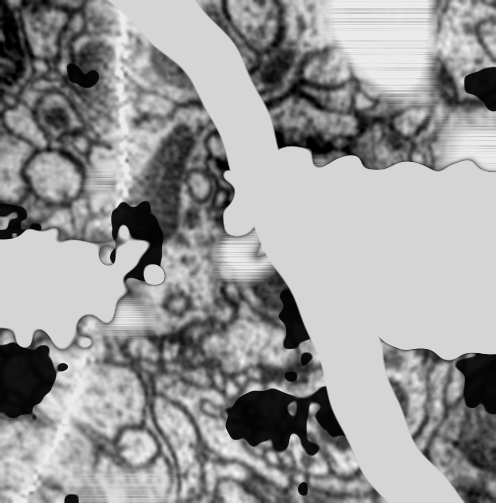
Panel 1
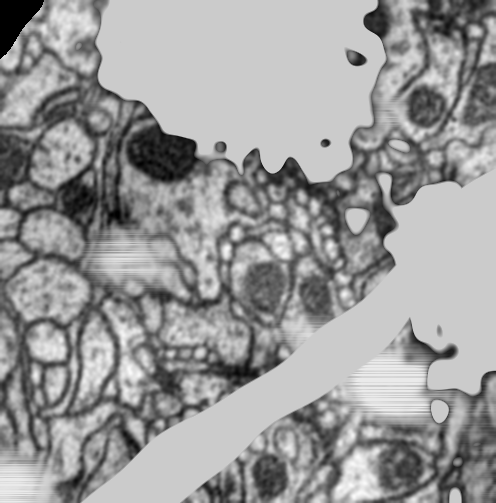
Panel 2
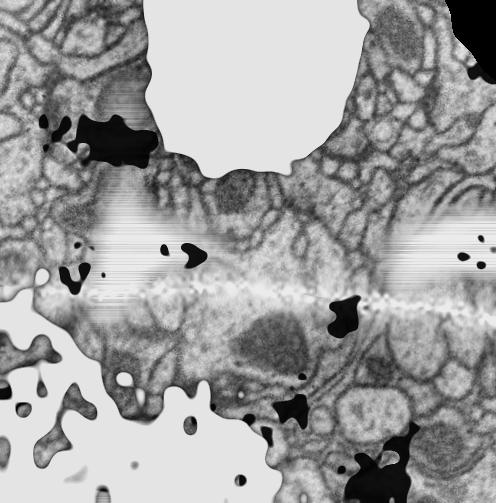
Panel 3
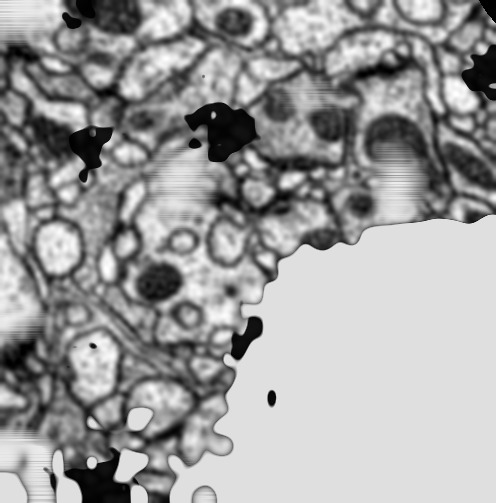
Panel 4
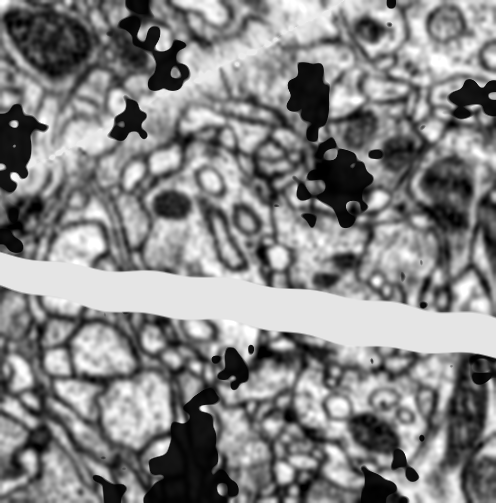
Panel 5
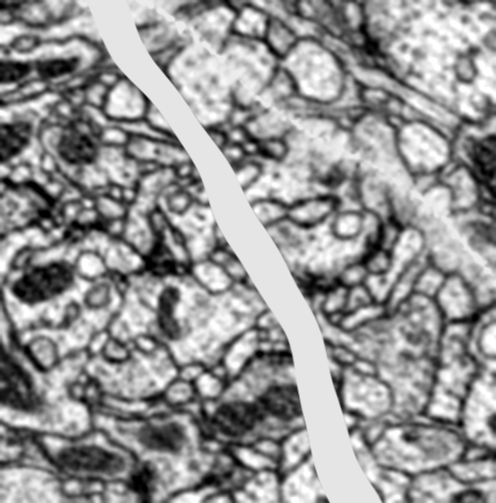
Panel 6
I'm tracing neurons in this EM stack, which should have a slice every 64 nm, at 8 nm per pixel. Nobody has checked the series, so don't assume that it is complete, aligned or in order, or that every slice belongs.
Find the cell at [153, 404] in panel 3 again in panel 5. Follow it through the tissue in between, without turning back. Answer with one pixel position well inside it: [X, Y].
[192, 62]

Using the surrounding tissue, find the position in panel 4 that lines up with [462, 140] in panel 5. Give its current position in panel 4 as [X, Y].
[384, 98]

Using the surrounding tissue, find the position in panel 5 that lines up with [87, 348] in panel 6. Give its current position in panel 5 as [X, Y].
[403, 365]

